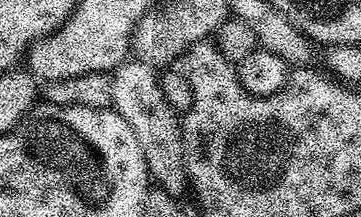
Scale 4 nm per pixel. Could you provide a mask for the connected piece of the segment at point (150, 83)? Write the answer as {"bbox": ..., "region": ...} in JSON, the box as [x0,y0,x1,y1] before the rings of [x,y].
{"bbox":[110,59,190,198],"region":[[[129,59],[123,61],[118,68],[111,70],[110,76],[114,87],[111,108],[115,109],[118,115],[122,115],[122,119],[126,119],[126,123],[130,123],[130,127],[134,127],[134,136],[137,137],[139,145],[142,146],[142,155],[146,159],[149,178],[159,188],[165,189],[171,197],[183,198],[183,193],[187,194],[190,186],[188,168],[184,162],[184,140],[180,130],[181,118],[176,110],[170,107],[170,103],[166,103],[166,95],[160,86],[157,70],[139,59]]]}

